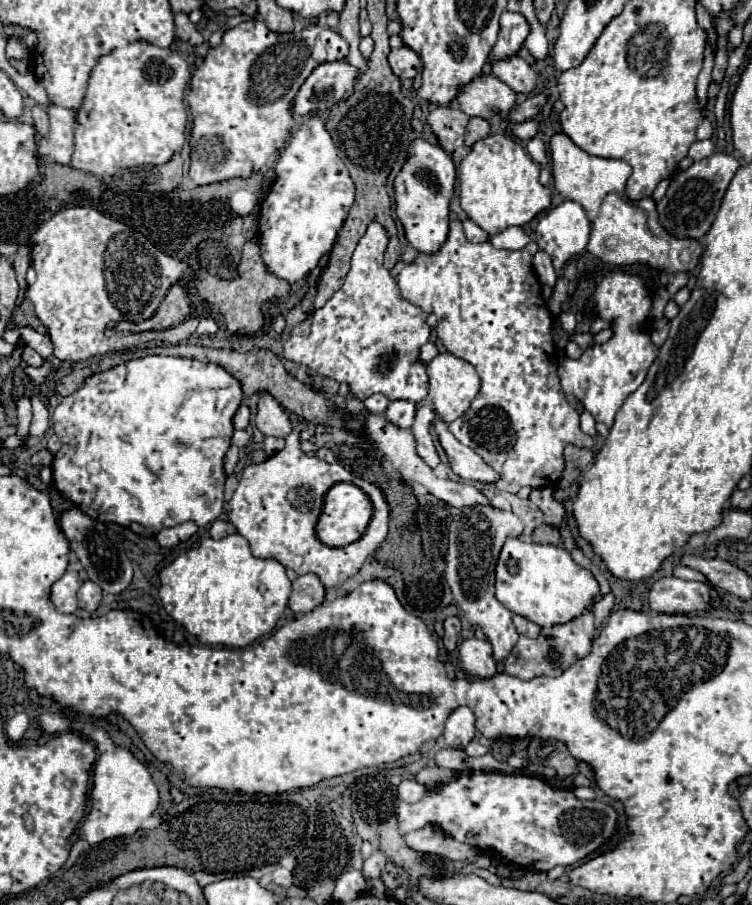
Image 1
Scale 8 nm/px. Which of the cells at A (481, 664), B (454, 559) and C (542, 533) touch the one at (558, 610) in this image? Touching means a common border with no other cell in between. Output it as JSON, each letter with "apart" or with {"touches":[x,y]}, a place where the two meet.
{"A":"apart","B":{"touches":[495,578]},"C":{"touches":[547,544]}}

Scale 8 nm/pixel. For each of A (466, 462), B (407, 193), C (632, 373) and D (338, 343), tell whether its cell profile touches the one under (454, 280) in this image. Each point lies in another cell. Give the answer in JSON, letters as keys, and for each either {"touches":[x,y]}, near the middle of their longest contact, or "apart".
{"A":{"touches":[474,452]},"B":{"touches":[441,246]},"C":{"touches":[559,379]},"D":{"touches":[408,300]}}

